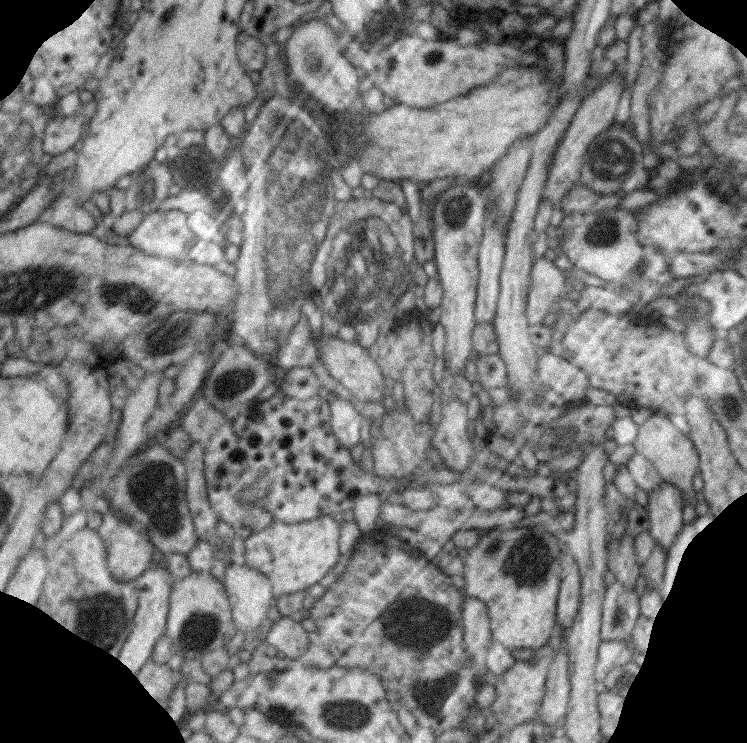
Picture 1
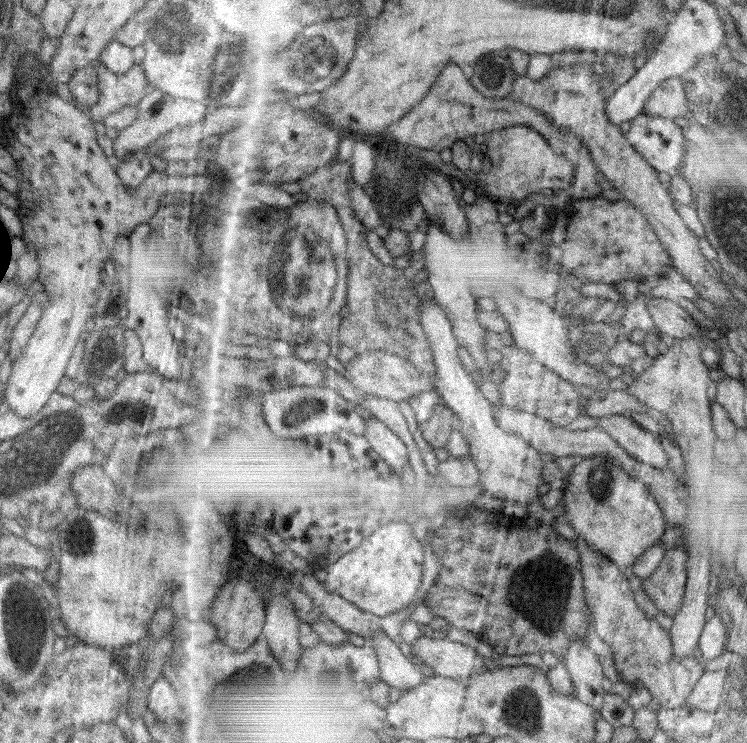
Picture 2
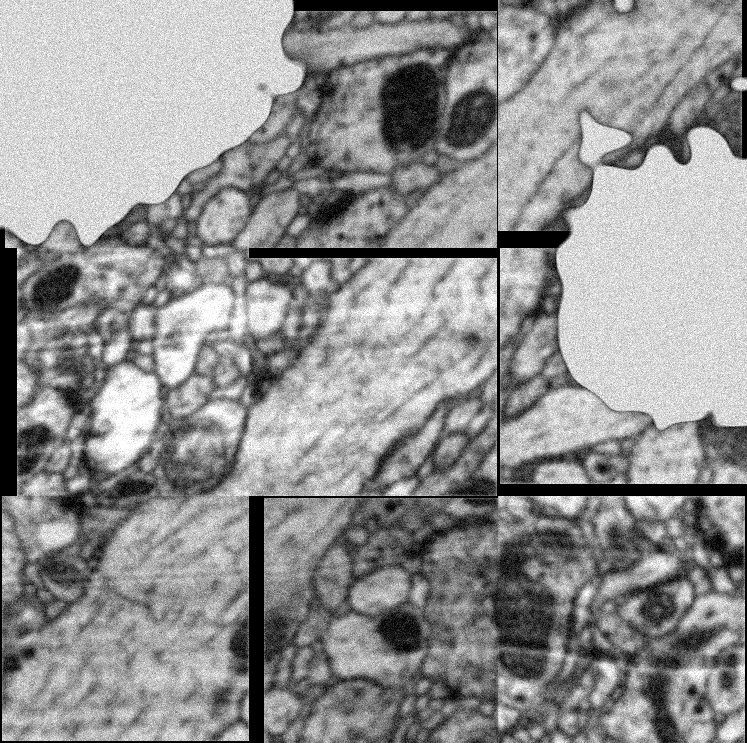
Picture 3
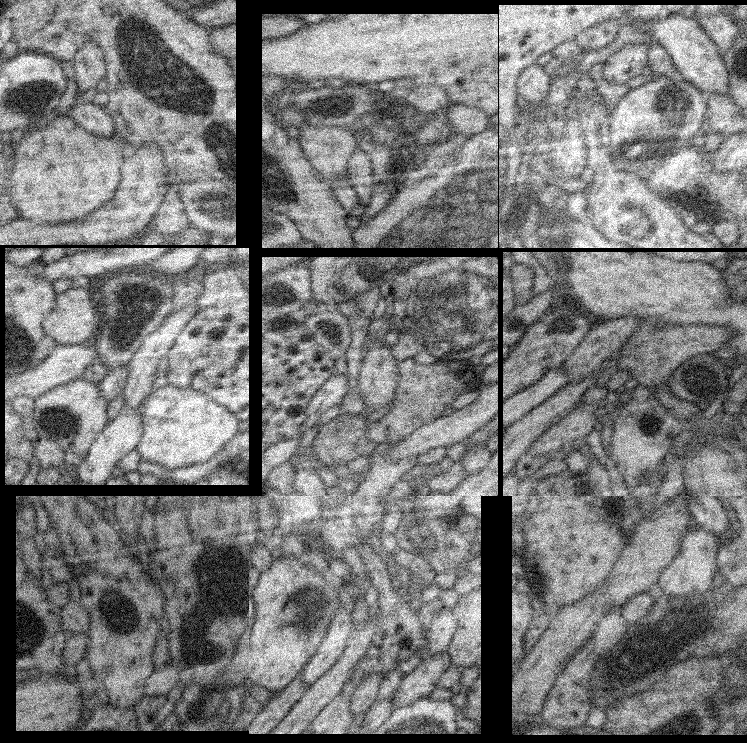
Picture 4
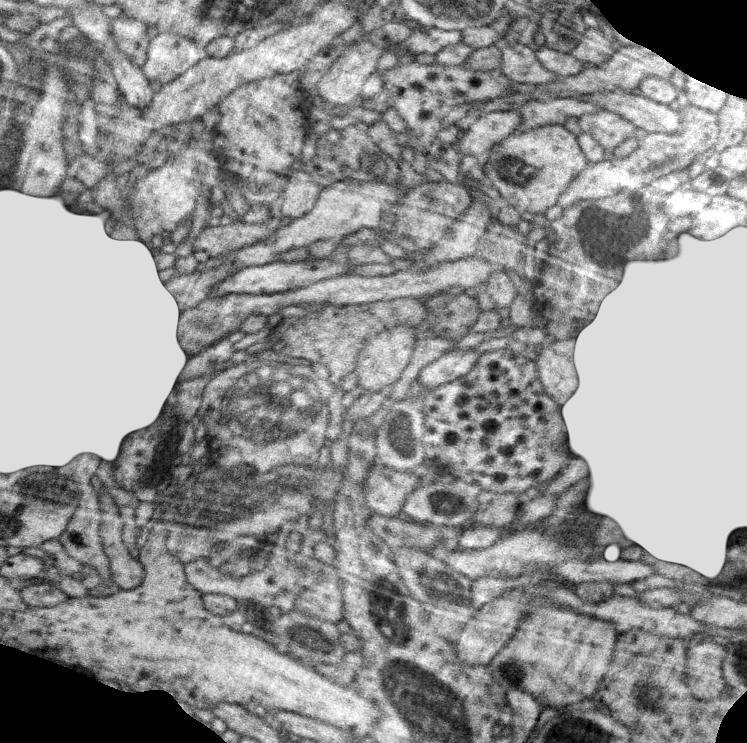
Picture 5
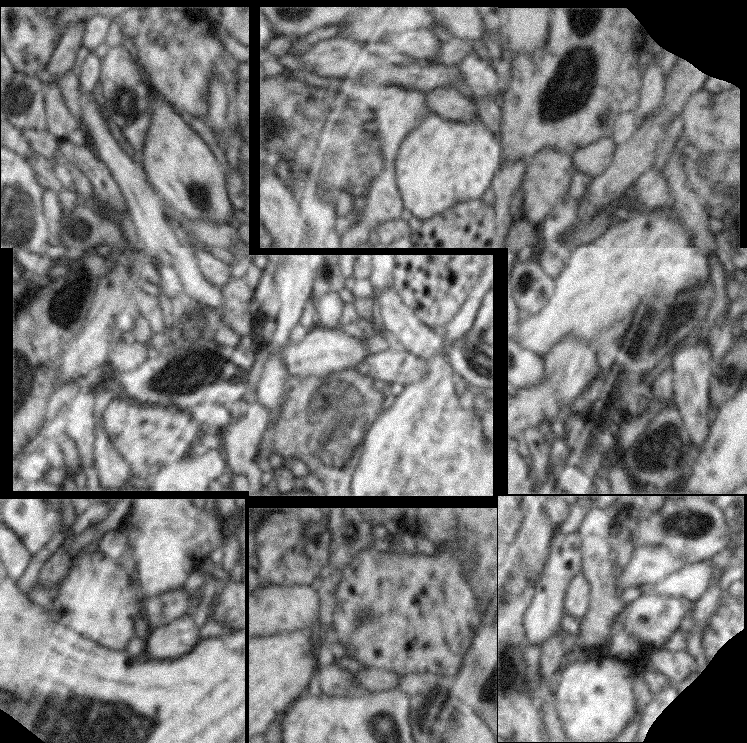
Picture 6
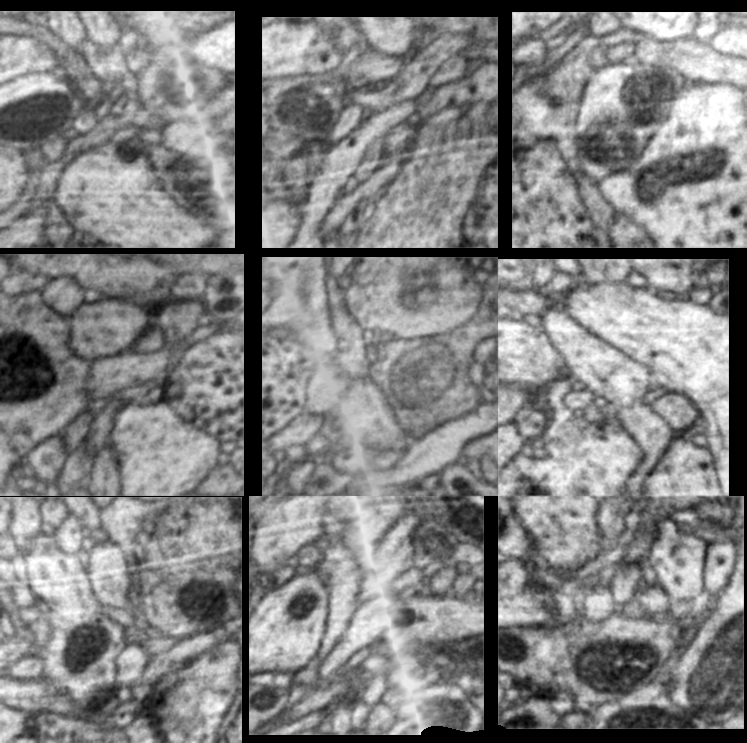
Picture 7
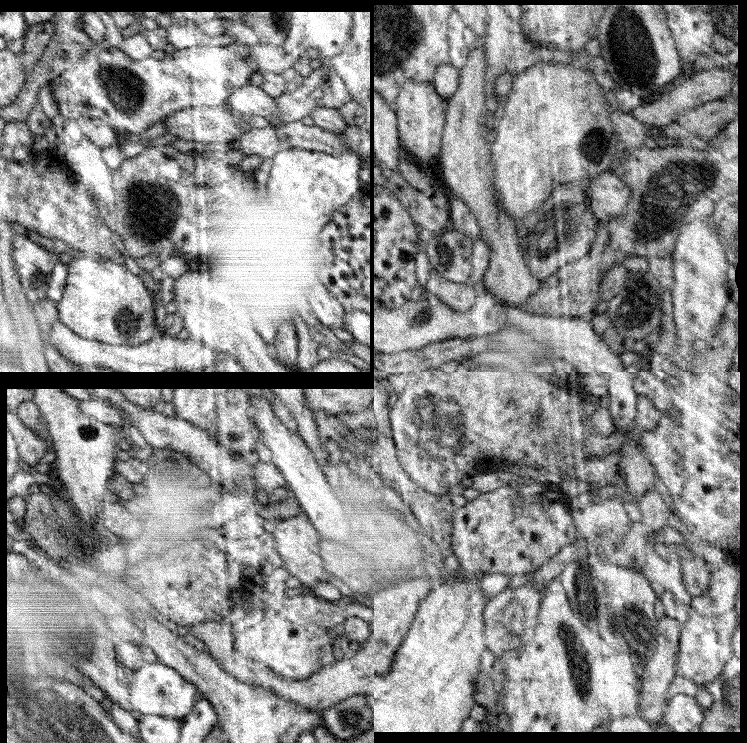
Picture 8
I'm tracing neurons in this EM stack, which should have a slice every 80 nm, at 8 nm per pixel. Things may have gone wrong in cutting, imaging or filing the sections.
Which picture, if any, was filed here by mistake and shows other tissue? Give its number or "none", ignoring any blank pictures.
3

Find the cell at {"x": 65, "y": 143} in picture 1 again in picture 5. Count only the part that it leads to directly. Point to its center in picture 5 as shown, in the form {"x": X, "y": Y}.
{"x": 237, "y": 718}

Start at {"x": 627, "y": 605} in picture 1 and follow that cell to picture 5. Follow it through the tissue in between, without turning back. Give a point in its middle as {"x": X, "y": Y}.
{"x": 519, "y": 64}

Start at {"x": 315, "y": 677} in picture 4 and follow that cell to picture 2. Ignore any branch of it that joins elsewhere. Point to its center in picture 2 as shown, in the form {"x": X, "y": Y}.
{"x": 637, "y": 440}

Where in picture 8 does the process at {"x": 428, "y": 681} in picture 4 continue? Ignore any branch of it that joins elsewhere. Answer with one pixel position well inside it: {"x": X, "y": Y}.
{"x": 30, "y": 449}

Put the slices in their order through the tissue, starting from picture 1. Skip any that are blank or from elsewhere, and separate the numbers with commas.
1, 4, 5, 2, 8, 7, 6

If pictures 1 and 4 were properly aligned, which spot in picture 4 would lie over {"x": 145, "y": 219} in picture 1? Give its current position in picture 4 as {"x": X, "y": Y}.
{"x": 318, "y": 123}

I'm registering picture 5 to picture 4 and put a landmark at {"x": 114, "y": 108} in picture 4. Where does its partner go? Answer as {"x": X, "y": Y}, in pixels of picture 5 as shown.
{"x": 495, "y": 702}

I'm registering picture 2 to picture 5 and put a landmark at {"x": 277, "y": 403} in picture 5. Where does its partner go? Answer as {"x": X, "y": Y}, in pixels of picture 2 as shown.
{"x": 302, "y": 280}

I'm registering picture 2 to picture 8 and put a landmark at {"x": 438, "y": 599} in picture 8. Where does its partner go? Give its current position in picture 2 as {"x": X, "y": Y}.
{"x": 380, "y": 113}

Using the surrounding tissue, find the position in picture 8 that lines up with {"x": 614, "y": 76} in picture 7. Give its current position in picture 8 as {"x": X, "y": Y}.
{"x": 643, "y": 590}

